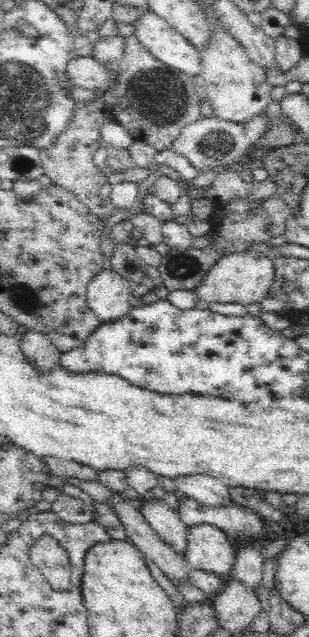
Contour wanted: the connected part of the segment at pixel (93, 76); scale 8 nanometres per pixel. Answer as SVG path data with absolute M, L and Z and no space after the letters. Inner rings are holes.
M91 57L69 60L65 75L71 85L85 90L108 90L116 82L116 76L112 76L112 72L108 72Z

